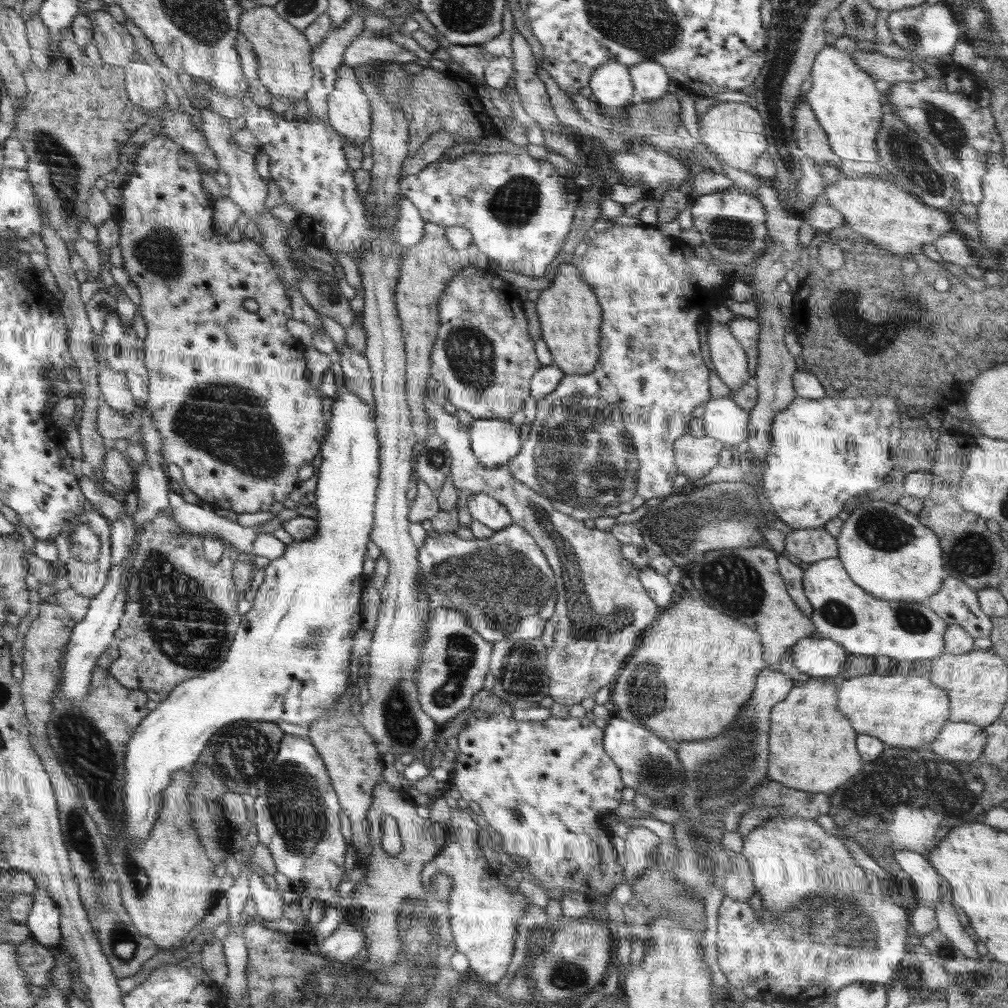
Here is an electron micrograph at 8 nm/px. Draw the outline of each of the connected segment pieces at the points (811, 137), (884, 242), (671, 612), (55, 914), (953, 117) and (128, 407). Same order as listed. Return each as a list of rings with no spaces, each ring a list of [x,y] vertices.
[[[801,100],[793,113],[796,144],[803,156],[812,158],[814,164],[831,163],[840,166],[840,158],[832,152],[826,131],[815,118],[810,105]]]
[[[876,176],[827,182],[822,198],[844,215],[846,230],[864,235],[880,248],[898,254],[912,252],[919,244],[932,244],[940,236],[956,230],[948,211],[928,206],[894,182]]]
[[[684,594],[680,602],[660,611],[652,626],[646,628],[633,652],[614,679],[614,710],[628,710],[639,724],[672,740],[704,740],[726,730],[740,706],[750,698],[757,674],[766,666],[763,644],[758,632],[710,608],[698,594]]]
[[[37,888],[32,898],[33,905],[25,925],[41,945],[55,948],[61,942],[60,908],[43,888]]]
[[[926,76],[926,78],[920,81],[914,82],[900,82],[890,84],[890,89],[888,89],[888,95],[886,97],[889,98],[889,103],[893,106],[892,110],[920,137],[926,140],[930,146],[932,146],[932,150],[934,150],[934,160],[938,160],[938,164],[942,166],[942,168],[950,174],[950,177],[955,176],[958,182],[955,190],[960,193],[963,198],[964,203],[975,204],[978,206],[983,199],[983,176],[986,174],[987,166],[988,166],[988,154],[1002,154],[1004,157],[1004,142],[1000,138],[998,131],[995,127],[995,120],[993,114],[989,107],[980,107],[976,104],[976,100],[972,100],[970,96],[964,96],[964,94],[954,94],[954,92],[948,92],[946,88],[944,88],[944,82],[942,82],[942,78],[930,78],[930,76]]]
[[[104,363],[99,366],[99,389],[103,404],[120,411],[127,419],[138,407],[130,392],[127,376],[121,372],[114,372]]]

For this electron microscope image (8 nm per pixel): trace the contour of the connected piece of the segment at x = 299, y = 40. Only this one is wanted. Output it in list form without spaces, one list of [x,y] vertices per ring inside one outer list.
[[[266,6],[245,11],[241,16],[240,32],[252,44],[258,57],[258,82],[270,91],[272,97],[288,99],[295,105],[305,99],[312,90],[313,68],[310,68],[312,48],[302,30],[294,28],[285,18],[278,17],[274,7]]]

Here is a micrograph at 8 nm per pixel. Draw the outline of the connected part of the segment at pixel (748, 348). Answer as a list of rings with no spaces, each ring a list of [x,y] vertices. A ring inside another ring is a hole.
[[[736,317],[728,325],[734,338],[745,350],[749,374],[753,375],[758,364],[759,321],[748,317]]]

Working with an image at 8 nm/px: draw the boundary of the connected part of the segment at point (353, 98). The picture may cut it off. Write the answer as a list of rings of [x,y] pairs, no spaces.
[[[340,65],[335,90],[327,100],[327,118],[330,126],[339,132],[348,144],[360,147],[371,131],[369,97],[360,88],[353,67]]]

